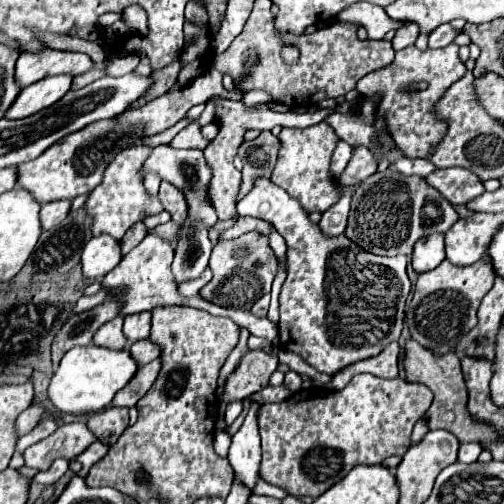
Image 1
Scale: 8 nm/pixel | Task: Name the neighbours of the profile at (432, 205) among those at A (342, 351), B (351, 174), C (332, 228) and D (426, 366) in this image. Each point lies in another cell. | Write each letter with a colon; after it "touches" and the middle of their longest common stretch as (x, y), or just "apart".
A: touches (370, 251)
B: touches (366, 177)
C: touches (349, 209)
D: apart

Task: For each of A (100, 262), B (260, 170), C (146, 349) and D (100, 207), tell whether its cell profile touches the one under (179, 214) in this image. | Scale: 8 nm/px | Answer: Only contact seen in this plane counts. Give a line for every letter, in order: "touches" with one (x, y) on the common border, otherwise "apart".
A: apart
B: apart
C: apart
D: touches (160, 201)

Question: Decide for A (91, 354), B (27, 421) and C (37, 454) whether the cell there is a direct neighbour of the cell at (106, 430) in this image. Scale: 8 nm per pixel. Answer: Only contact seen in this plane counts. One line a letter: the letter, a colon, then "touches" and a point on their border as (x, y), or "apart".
A: touches (99, 410)
B: apart
C: touches (91, 430)

